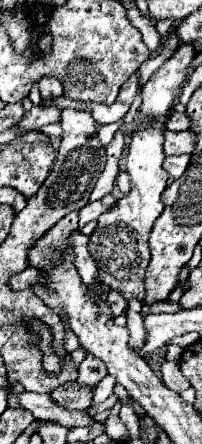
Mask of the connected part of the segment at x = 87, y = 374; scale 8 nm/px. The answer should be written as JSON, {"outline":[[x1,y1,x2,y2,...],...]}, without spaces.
{"outline":[[87,352,85,360,79,364,77,384,83,384,83,386,95,390,103,376,105,376,105,364,101,364,101,360,97,360,95,356,89,356,89,352]]}

